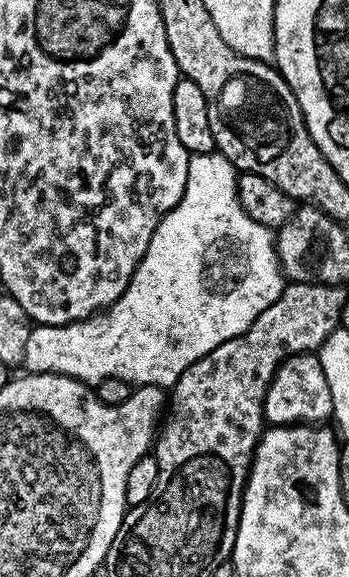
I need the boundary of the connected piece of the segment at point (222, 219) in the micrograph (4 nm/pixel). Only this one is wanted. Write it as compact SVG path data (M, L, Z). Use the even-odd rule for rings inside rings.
M220 152L193 154L188 163L188 183L184 187L184 195L180 199L180 203L176 203L176 207L172 211L168 211L156 227L156 231L148 243L148 251L144 251L136 271L130 277L124 295L120 295L120 299L116 299L116 303L112 303L110 308L103 309L95 313L93 317L86 317L82 321L73 321L67 325L34 325L28 335L28 347L24 347L22 365L25 372L59 373L65 377L82 381L91 387L97 387L104 379L124 379L131 387L159 385L163 391L166 391L178 382L180 375L189 365L196 363L196 359L208 355L208 351L220 347L220 343L248 331L248 327L252 327L252 319L256 319L256 315L260 311L264 311L264 307L272 307L272 303L276 303L276 299L280 299L284 288L284 278L282 264L278 262L275 234L268 227L256 223L256 219L249 217L244 211L244 207L240 207L238 174L239 170L235 169L232 162Z

